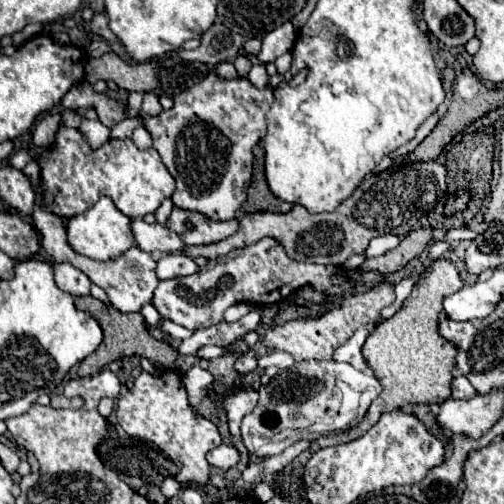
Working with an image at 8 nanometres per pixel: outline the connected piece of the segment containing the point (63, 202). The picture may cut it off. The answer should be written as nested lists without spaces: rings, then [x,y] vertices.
[[[62,126],[50,150],[32,148],[30,152],[42,168],[44,206],[58,216],[72,218],[90,210],[102,196],[108,196],[126,216],[142,218],[156,212],[162,200],[170,198],[174,192],[174,178],[162,164],[160,154],[154,148],[140,150],[130,138],[108,140],[98,150],[90,150],[78,130]]]

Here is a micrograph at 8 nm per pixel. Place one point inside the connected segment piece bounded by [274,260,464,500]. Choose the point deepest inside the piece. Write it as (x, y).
(407, 354)

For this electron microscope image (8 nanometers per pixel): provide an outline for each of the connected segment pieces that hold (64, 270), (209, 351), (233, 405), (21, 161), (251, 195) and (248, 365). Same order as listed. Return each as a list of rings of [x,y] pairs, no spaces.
[[[54,262],[54,280],[58,288],[70,292],[72,296],[86,296],[90,294],[90,278],[82,274],[78,268],[70,266],[68,262]]]
[[[202,346],[197,352],[197,355],[203,359],[212,359],[216,357],[220,357],[226,353],[226,349],[217,347],[217,346]]]
[[[236,390],[232,396],[222,400],[228,424],[230,424],[230,434],[240,436],[240,422],[246,414],[250,414],[256,404],[258,404],[258,392],[254,390]]]
[[[21,149],[13,154],[8,164],[22,170],[29,162],[33,160],[32,156],[26,149]]]
[[[256,146],[254,148],[254,176],[252,182],[248,186],[248,200],[244,204],[246,212],[288,212],[292,206],[288,202],[282,202],[280,198],[276,198],[268,184],[266,184],[266,176],[264,176],[264,148]]]
[[[248,350],[242,358],[236,360],[236,370],[238,370],[240,376],[246,376],[246,374],[250,374],[256,368],[258,368],[258,362],[256,362],[256,356],[254,356],[252,350]]]

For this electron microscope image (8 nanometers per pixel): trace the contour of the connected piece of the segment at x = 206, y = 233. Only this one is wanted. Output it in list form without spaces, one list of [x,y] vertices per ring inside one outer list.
[[[174,208],[166,226],[174,230],[184,240],[184,244],[204,246],[204,244],[214,244],[232,236],[238,230],[238,220],[216,222],[200,212]]]

